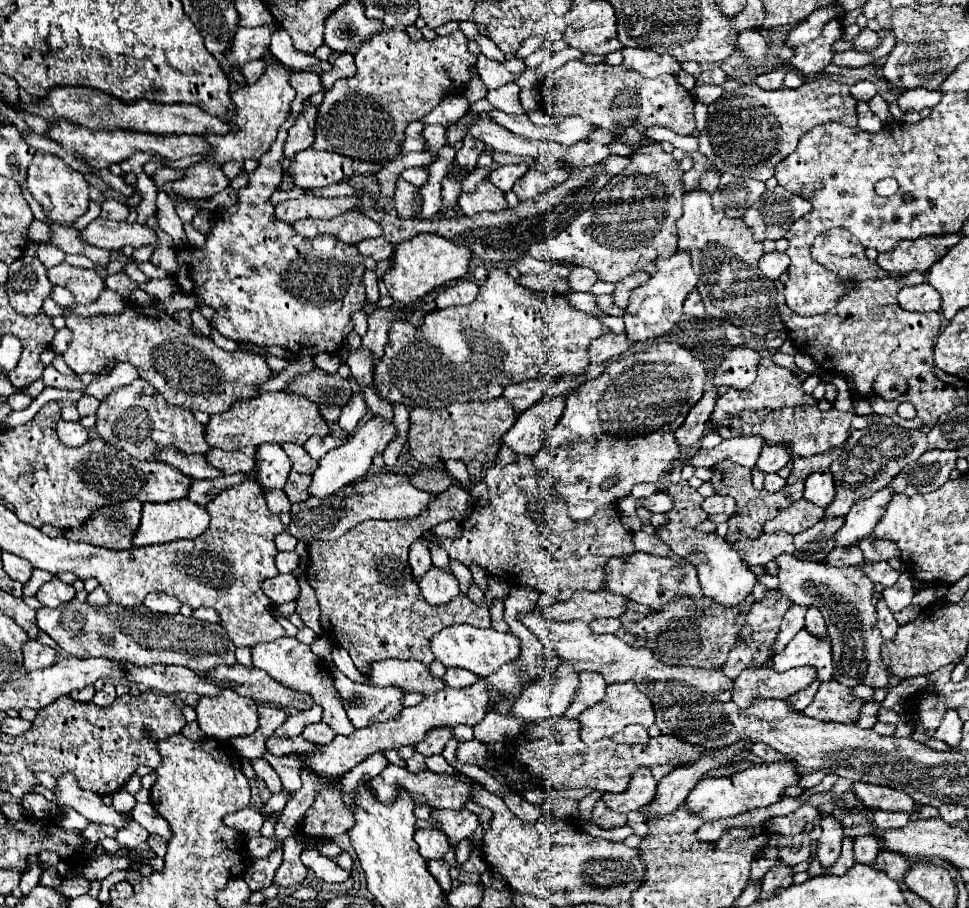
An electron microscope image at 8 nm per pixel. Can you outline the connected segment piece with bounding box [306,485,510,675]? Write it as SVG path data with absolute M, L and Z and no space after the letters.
M450 485L442 495L432 499L428 509L418 517L364 521L334 541L312 541L308 545L310 565L306 569L306 579L320 603L322 631L334 647L348 651L360 673L370 675L370 665L384 659L416 659L428 667L434 661L430 637L442 627L456 623L468 623L482 629L492 627L488 609L494 601L504 601L508 597L510 585L506 581L488 577L488 587L480 605L466 595L456 595L456 599L444 605L430 605L412 579L412 567L408 563L408 549L416 537L442 521L464 521L472 513L472 505L468 491Z

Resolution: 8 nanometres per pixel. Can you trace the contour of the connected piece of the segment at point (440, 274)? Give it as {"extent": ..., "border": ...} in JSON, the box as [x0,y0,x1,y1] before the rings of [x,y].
{"extent":[384,233,472,305],"border":[[[420,233],[412,239],[396,245],[394,269],[384,275],[384,283],[390,291],[390,297],[396,303],[406,305],[406,303],[412,303],[412,301],[424,297],[432,289],[436,289],[448,281],[464,277],[468,273],[470,257],[472,257],[472,251],[464,245],[456,245],[434,233]]]}

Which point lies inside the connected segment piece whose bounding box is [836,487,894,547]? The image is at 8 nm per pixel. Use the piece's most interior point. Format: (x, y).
(862, 517)

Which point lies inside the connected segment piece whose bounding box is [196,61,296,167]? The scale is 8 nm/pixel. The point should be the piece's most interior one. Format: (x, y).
(261, 108)

